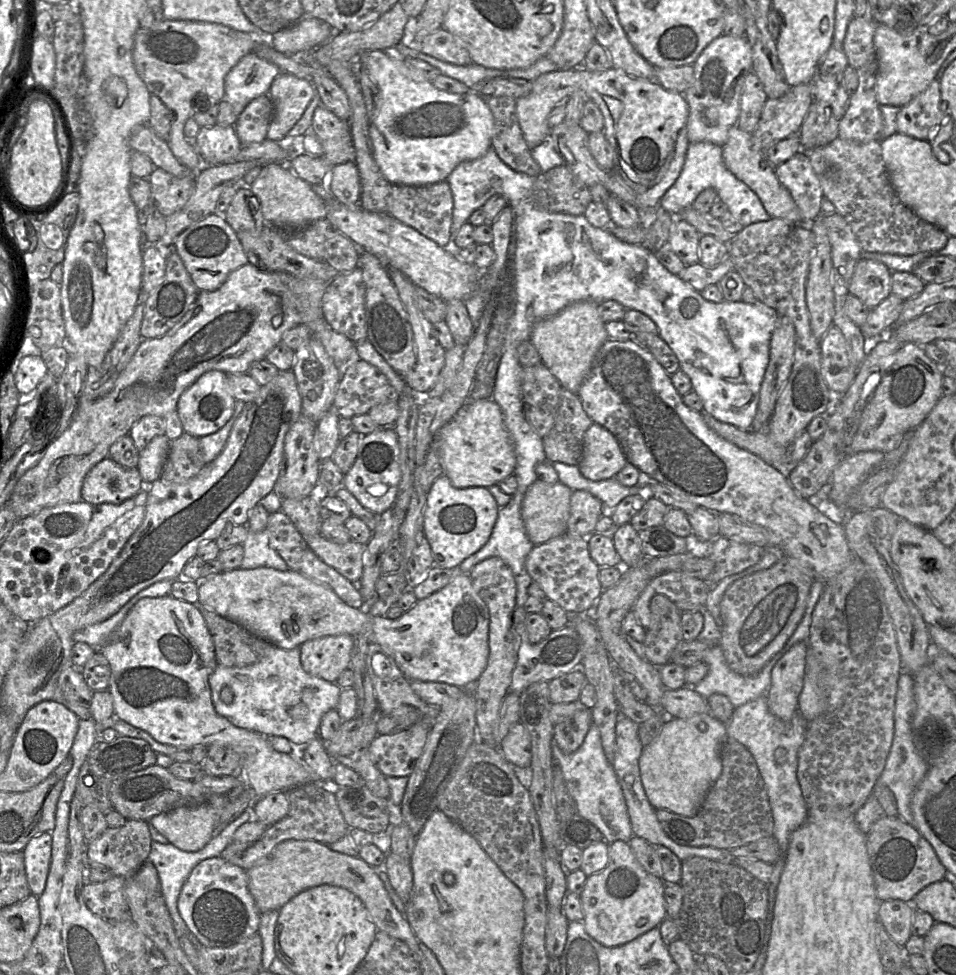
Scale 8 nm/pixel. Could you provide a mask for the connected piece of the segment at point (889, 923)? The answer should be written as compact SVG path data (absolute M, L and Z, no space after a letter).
M888 900L880 903L879 920L893 941L903 947L911 937L915 913L913 903L901 900Z

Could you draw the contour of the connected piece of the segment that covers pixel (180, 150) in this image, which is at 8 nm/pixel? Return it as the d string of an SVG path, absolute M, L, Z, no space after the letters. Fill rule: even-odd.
M163 19L156 26L152 26L150 28L142 28L140 27L134 37L134 45L133 45L133 62L138 76L145 83L147 89L149 90L151 95L157 96L164 105L170 110L172 114L172 123L171 129L168 139L168 146L172 151L173 155L188 169L190 169L193 173L198 173L203 169L203 162L194 146L193 143L189 143L184 135L184 126L188 119L192 118L194 112L198 105L202 105L202 102L208 102L205 105L218 105L222 100L224 100L225 89L224 89L224 80L228 72L239 62L239 60L245 55L253 52L260 44L262 44L262 40L266 41L266 35L262 31L257 33L246 33L236 31L227 26L209 23L209 22L198 22L198 21L187 21L187 20L165 20Z

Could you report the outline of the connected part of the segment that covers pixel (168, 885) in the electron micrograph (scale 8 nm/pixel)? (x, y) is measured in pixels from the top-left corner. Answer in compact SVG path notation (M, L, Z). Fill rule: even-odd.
M245 810L238 818L229 823L219 834L216 834L204 848L196 852L182 851L171 843L161 844L152 840L148 861L150 861L157 870L161 885L161 894L164 898L169 915L174 922L174 929L181 930L183 933L189 933L185 922L178 912L177 904L181 889L192 870L200 862L206 859L219 857L223 850L232 842L232 837L235 831L244 823L251 821L251 819L252 810Z

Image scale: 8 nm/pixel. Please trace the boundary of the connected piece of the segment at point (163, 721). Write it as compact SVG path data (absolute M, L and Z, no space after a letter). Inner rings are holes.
M172 595L143 598L130 609L120 626L105 644L97 648L97 651L100 651L110 664L111 677L108 690L113 696L114 716L146 731L158 742L172 745L179 750L212 744L231 747L243 756L243 779L246 786L252 789L254 805L259 798L269 793L287 792L314 781L301 760L277 752L267 737L236 727L216 712L209 686L209 677L217 666L214 643L196 605L178 600Z

